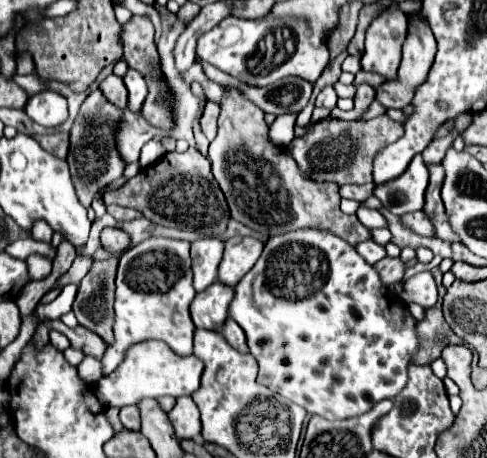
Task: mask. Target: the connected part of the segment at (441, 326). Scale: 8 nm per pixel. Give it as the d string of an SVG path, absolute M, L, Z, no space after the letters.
M434 267L430 273L436 279L440 297L434 307L426 309L426 317L416 325L418 327L418 343L420 343L418 353L414 353L414 357L412 357L412 361L416 365L430 365L434 359L440 357L440 353L446 345L462 343L442 317L442 295L446 293L446 289L442 287L442 271L438 267Z

